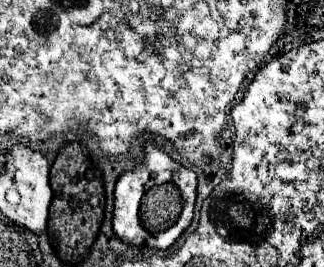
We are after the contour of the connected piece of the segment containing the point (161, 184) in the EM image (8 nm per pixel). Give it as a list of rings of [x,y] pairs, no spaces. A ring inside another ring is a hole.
[[[155,142],[143,144],[143,160],[133,170],[121,174],[115,186],[115,234],[135,246],[147,244],[151,248],[169,248],[193,220],[193,206],[197,196],[197,174],[173,160]]]

